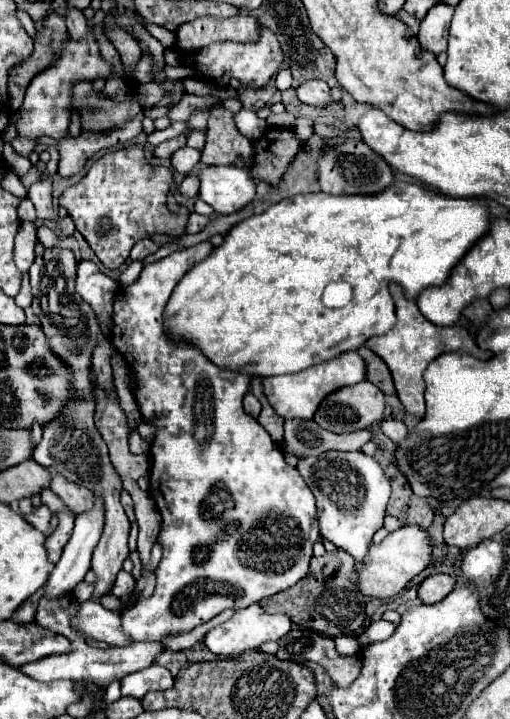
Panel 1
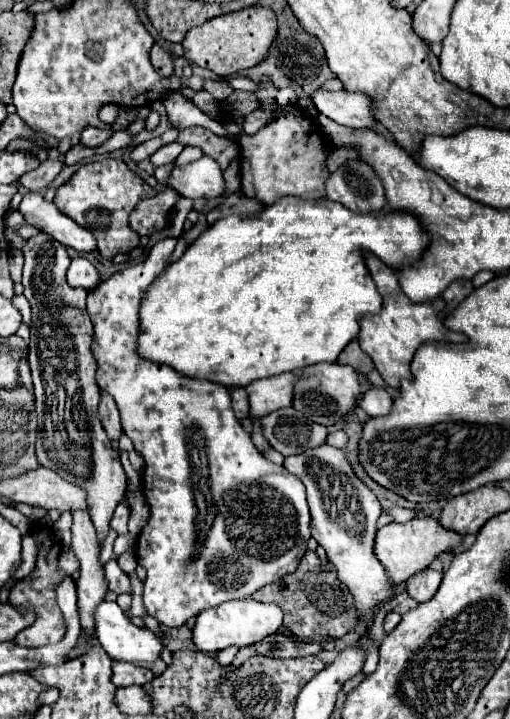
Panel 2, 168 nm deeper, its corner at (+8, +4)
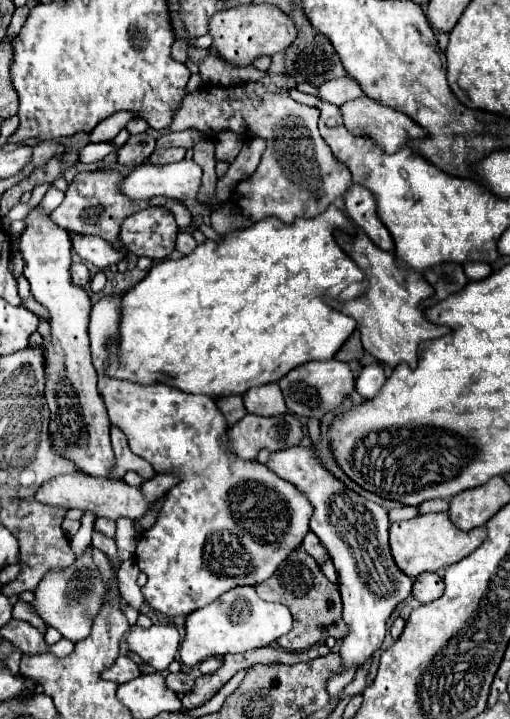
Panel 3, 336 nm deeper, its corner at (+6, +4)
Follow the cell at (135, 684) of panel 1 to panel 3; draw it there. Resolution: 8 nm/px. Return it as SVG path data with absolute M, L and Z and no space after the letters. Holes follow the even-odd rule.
M119 656L111 668L107 668L107 670L101 672L101 676L105 680L113 680L117 684L123 684L123 682L129 682L131 678L141 676L141 670L139 670L139 666L131 658Z

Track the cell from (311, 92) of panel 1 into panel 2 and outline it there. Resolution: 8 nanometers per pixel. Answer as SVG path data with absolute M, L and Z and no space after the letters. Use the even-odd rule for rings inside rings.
M323 88L311 92L311 100L319 114L325 114L329 120L349 126L349 128L367 128L373 122L369 96L361 92L327 92Z

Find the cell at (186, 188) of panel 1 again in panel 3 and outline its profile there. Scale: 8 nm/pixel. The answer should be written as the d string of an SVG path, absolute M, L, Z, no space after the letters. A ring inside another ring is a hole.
M145 208L129 216L119 232L119 242L135 256L163 260L175 250L175 236L179 228L175 218L165 208Z

